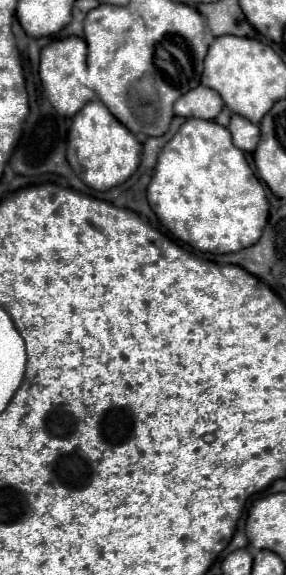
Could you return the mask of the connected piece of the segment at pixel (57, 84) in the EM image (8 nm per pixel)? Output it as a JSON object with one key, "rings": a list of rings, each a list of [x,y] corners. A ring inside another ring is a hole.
{"rings":[[[84,32],[82,37],[72,36],[72,38],[54,40],[46,48],[42,48],[40,80],[50,104],[64,118],[72,118],[86,102],[100,100],[100,96],[96,94],[94,86],[88,80],[88,44],[84,42]]]}

